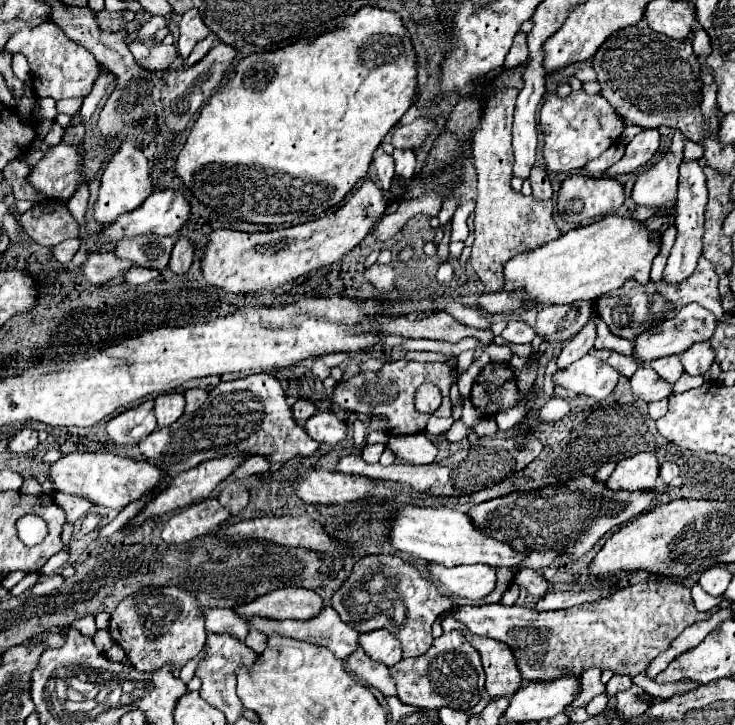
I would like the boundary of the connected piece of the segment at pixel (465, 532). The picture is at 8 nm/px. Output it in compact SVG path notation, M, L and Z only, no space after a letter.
M404 506L396 510L396 516L390 526L390 544L404 554L426 558L428 562L442 566L460 566L460 564L488 564L494 568L518 568L526 554L516 552L510 544L498 542L494 536L488 536L482 528L474 526L472 518L466 512L454 508L418 508Z

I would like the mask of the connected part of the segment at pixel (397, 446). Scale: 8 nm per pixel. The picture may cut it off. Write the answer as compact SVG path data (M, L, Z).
M424 432L414 436L390 436L388 448L400 460L408 460L412 464L432 464L438 454L436 444Z

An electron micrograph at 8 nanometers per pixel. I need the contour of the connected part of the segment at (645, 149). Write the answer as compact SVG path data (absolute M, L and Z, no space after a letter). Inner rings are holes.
M642 130L626 146L624 158L620 162L616 162L614 166L610 166L604 174L608 178L614 178L614 176L620 176L620 174L634 172L638 166L646 164L658 152L658 146L660 146L660 132L658 130Z

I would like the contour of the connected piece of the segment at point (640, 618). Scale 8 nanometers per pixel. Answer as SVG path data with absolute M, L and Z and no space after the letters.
M650 580L640 582L628 588L622 588L622 592L616 592L610 596L610 600L602 600L602 604L582 604L568 610L556 610L556 612L536 612L536 608L522 608L522 606L504 606L504 604L486 604L486 606L458 606L452 618L460 620L470 628L472 634L488 636L494 640L500 640L508 644L516 656L518 668L526 682L534 680L552 680L562 676L562 670L570 670L570 674L580 676L586 668L600 668L600 670L614 670L616 674L628 674L636 676L638 672L646 670L648 664L668 650L670 642L690 624L708 620L717 607L708 612L699 612L694 608L694 600L690 594L690 588L684 582L678 580Z

